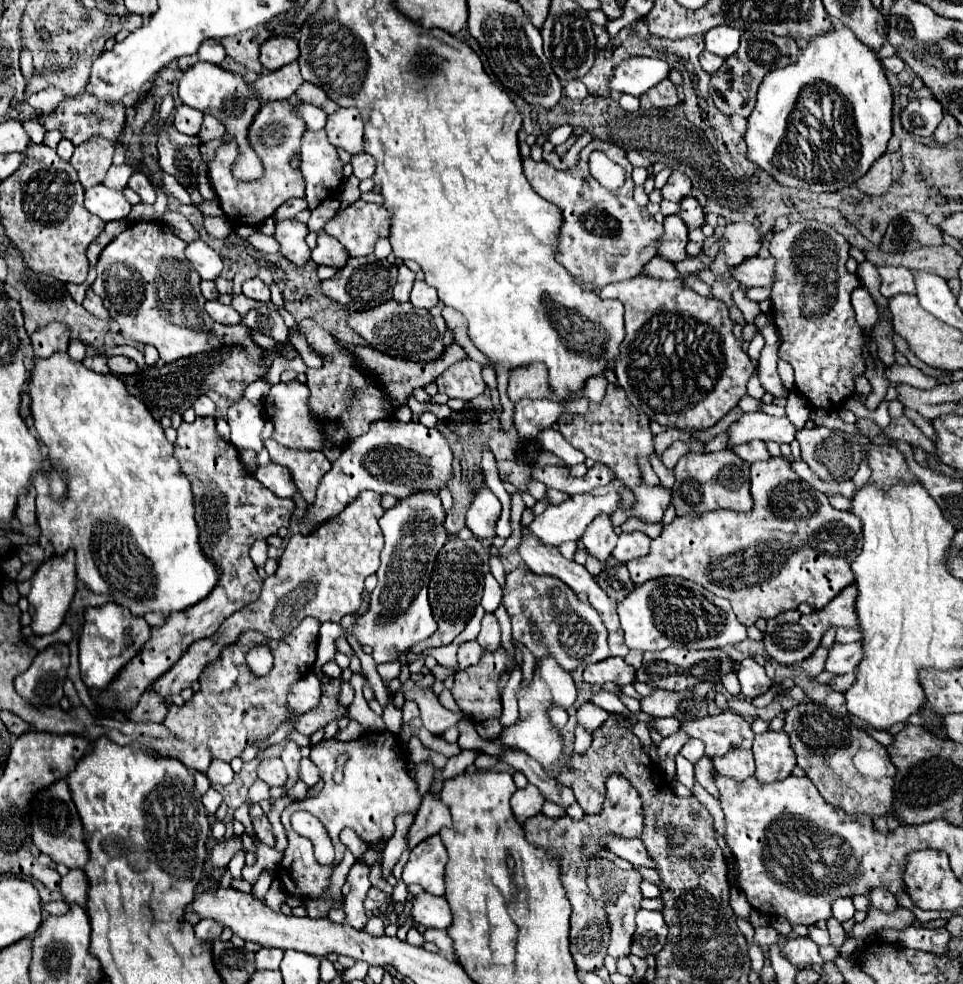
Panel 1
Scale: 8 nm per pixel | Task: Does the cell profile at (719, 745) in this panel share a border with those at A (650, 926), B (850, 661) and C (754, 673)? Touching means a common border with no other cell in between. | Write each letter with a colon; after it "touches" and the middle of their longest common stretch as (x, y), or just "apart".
A: apart
B: apart
C: apart

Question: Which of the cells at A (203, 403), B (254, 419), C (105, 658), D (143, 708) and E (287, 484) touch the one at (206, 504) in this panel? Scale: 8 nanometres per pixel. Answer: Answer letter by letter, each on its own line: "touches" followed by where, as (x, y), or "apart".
A: touches (205, 415)
B: touches (234, 446)
C: touches (129, 660)
D: touches (137, 701)
E: touches (269, 488)

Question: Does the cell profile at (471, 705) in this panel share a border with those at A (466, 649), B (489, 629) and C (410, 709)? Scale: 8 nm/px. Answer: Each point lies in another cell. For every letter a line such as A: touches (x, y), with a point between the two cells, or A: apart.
A: touches (474, 664)
B: touches (492, 650)
C: apart

